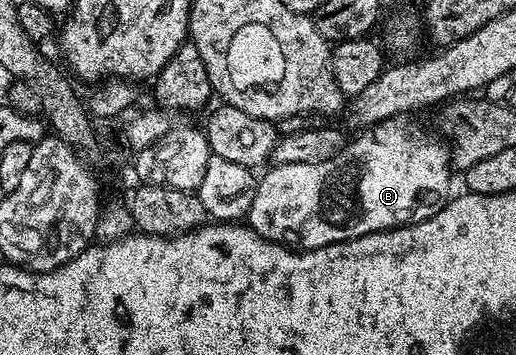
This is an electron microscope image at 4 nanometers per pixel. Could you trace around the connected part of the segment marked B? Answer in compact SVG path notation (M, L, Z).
M389 119L363 128L355 141L347 140L341 151L323 161L288 163L267 168L267 173L258 177L256 195L248 214L250 228L277 245L301 251L351 241L369 233L378 233L381 229L396 229L400 225L430 217L442 208L444 198L451 192L450 151L437 136L409 133L402 121L405 120Z

